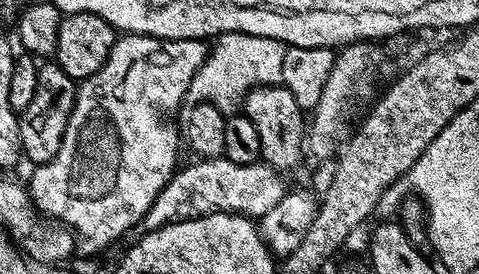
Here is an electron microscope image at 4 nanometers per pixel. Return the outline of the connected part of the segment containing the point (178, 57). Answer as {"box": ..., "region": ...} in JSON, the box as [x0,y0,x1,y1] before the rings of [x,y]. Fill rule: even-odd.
{"box":[27,32,206,253],"region":[[[126,32],[124,35],[118,36],[117,42],[111,47],[111,55],[107,55],[107,61],[103,63],[103,67],[99,71],[95,71],[95,75],[85,78],[76,86],[73,110],[65,118],[65,130],[63,131],[63,139],[59,143],[59,151],[50,161],[46,161],[44,165],[38,165],[32,170],[34,173],[30,175],[29,181],[27,180],[27,188],[29,190],[29,200],[39,214],[68,227],[80,238],[80,252],[82,249],[85,253],[97,253],[100,249],[107,248],[112,241],[119,240],[132,225],[133,228],[138,226],[143,215],[151,207],[151,203],[155,203],[159,191],[173,176],[179,165],[179,162],[177,162],[179,125],[174,114],[182,108],[189,92],[189,84],[192,83],[192,77],[195,76],[204,63],[206,54],[206,42],[201,39],[195,41],[168,41],[163,37],[149,37],[146,33]]]}

